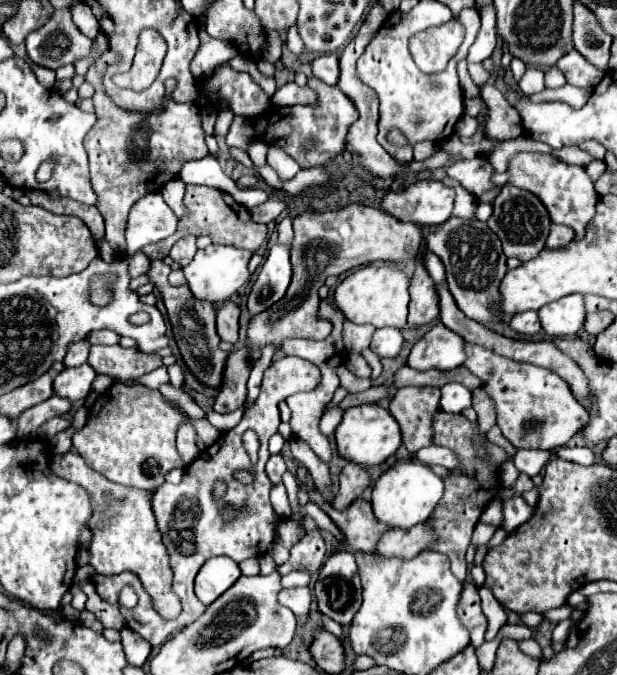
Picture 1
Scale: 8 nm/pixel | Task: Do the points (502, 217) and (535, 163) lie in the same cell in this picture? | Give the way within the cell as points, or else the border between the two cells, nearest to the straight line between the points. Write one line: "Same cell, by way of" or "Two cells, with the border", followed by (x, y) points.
Two cells, with the border (508, 184), (515, 185), (515, 187), (520, 187), (521, 189), (527, 189), (528, 192), (537, 195), (547, 208), (552, 223)

